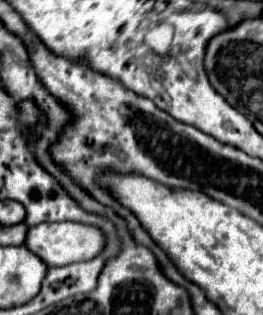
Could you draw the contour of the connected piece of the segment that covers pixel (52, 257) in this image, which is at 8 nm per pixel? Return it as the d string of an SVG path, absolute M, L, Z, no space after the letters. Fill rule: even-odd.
M43 222L39 226L29 228L27 242L25 242L25 246L49 266L65 266L73 262L91 260L97 254L101 254L105 244L107 244L107 238L101 232L101 228L91 224L79 224L79 222Z

